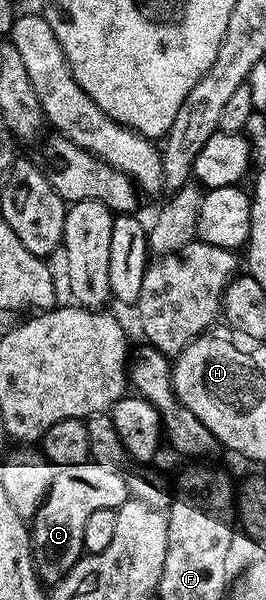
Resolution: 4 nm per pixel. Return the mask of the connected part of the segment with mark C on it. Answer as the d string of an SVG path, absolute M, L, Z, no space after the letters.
M92 459L76 465L64 465L56 472L41 507L29 521L31 554L35 560L35 574L40 581L62 581L63 576L84 556L85 519L89 519L93 511L116 510L129 499L127 477L117 470L115 465Z

